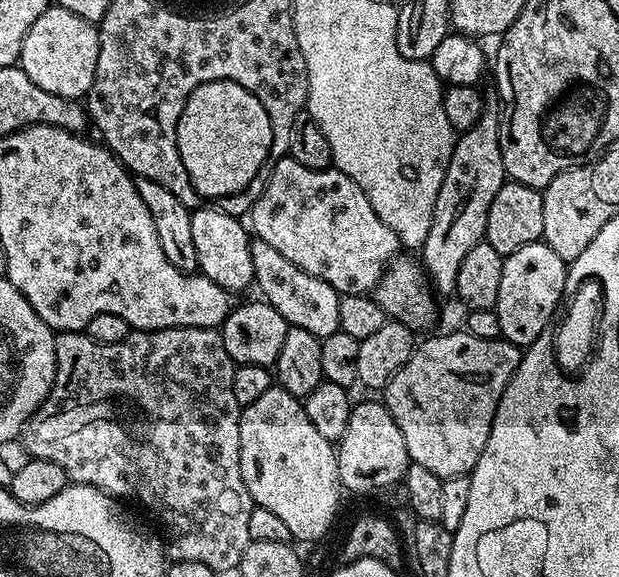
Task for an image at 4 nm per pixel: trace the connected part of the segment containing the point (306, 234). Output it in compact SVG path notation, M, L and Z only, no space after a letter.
M290 155L278 158L274 164L261 199L251 206L249 225L254 236L269 243L301 271L329 283L340 295L370 294L401 246L397 235L377 219L365 191L334 167L301 167Z

